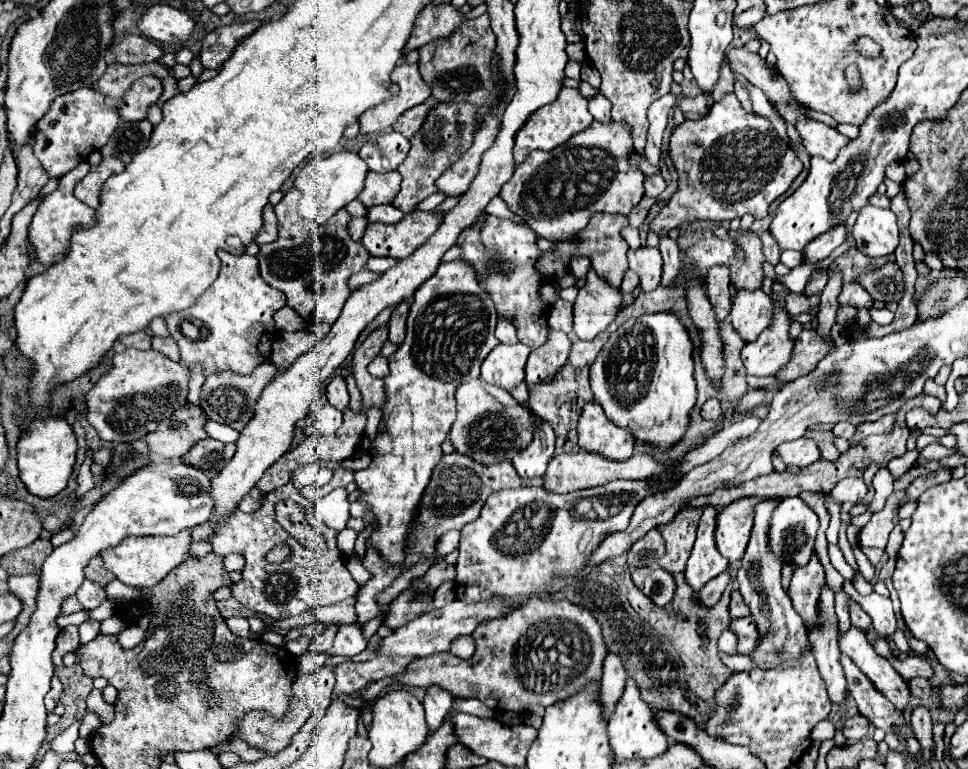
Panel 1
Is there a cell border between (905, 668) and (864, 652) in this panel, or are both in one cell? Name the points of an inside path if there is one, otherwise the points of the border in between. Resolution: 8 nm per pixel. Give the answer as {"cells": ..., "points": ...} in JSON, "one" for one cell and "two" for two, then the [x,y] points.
{"cells":"two","points":[[884,656],[897,671],[897,674],[900,674],[901,678],[904,678],[905,680]]}

